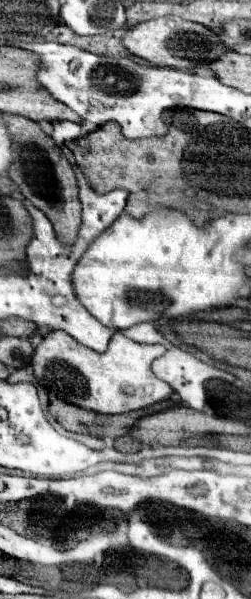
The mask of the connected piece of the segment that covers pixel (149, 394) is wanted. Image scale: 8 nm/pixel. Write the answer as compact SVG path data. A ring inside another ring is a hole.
M51 331L35 349L31 365L37 381L47 391L53 391L59 399L95 413L119 415L145 409L173 395L171 387L165 381L159 381L151 371L153 361L163 353L163 345L141 345L121 333L111 337L105 353L97 353L71 339L71 335L65 331Z

